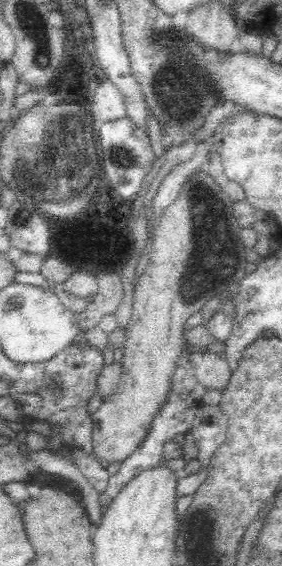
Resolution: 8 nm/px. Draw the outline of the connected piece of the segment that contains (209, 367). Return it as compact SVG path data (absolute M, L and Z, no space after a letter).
M192 351L190 363L193 365L195 378L202 387L224 390L229 385L233 372L223 355Z

